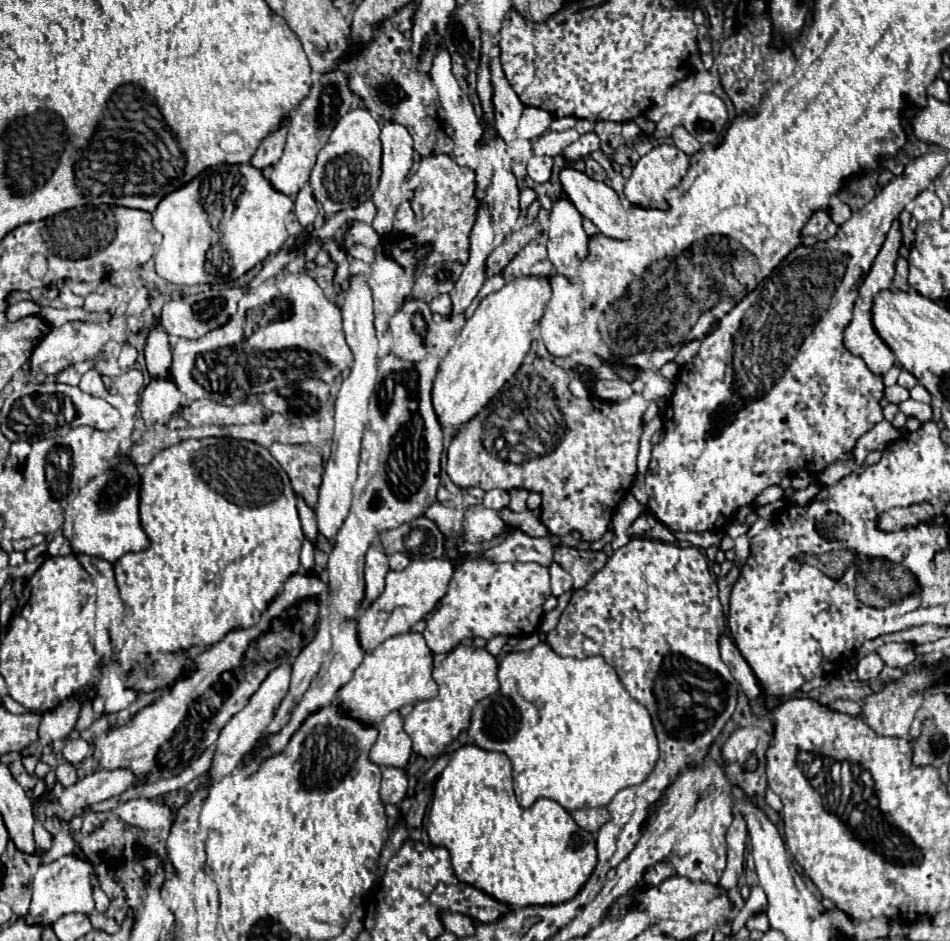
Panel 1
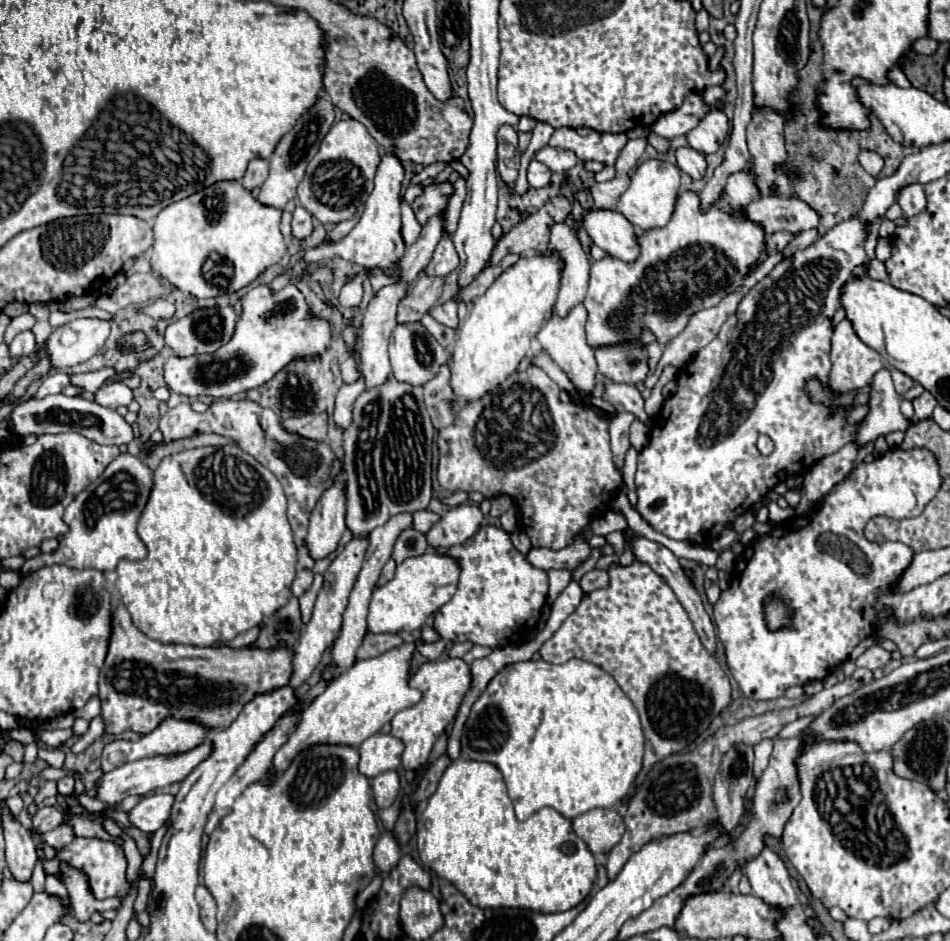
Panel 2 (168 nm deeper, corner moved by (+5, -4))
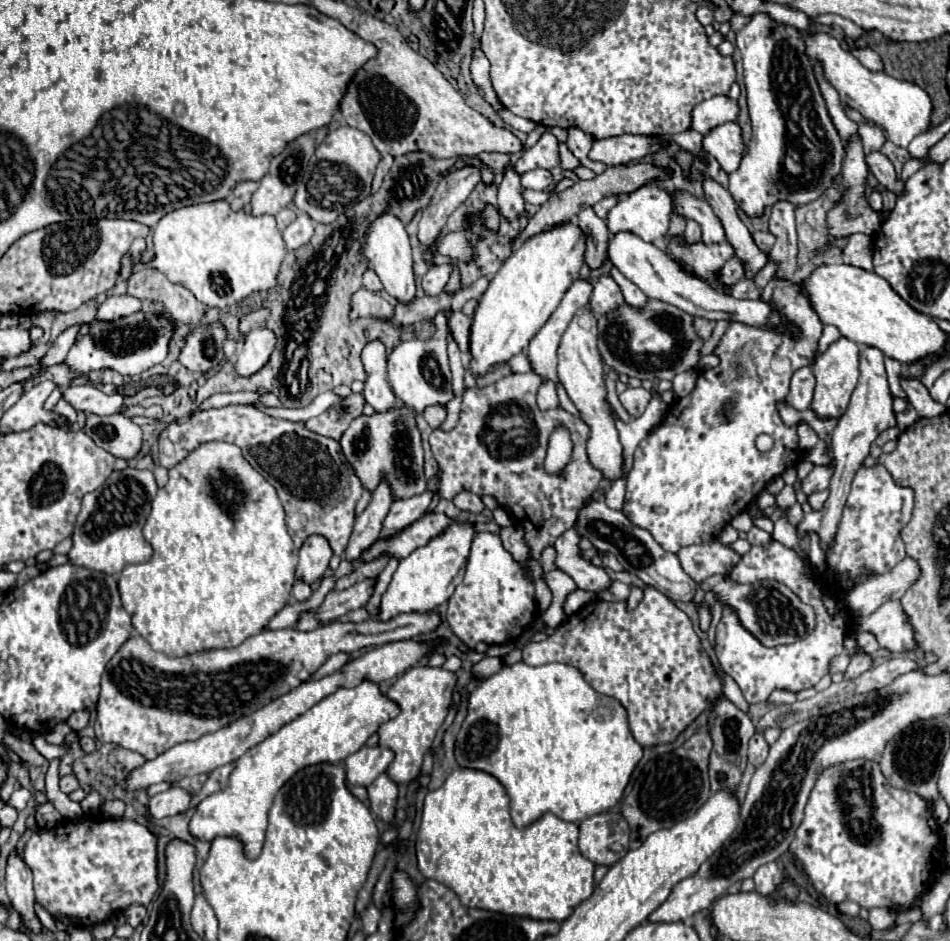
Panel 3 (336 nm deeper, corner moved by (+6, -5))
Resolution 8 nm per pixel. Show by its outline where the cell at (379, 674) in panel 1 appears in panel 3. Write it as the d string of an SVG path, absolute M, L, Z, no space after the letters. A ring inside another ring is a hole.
M363 680L359 686L345 688L325 696L311 706L305 714L297 716L261 744L243 754L235 770L229 776L229 790L207 796L195 810L189 832L195 838L211 842L215 836L237 836L245 844L245 854L257 858L265 840L267 812L273 804L277 790L301 768L319 762L343 762L349 754L355 754L365 746L367 738L379 730L381 724L399 716L401 708L379 690L373 680Z

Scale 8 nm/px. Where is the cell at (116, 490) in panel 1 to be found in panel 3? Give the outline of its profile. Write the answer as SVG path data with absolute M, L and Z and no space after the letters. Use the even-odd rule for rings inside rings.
M129 466L125 470L115 470L99 490L83 496L81 512L73 530L73 548L67 554L69 562L73 566L113 576L119 574L127 564L147 562L153 554L153 548L145 542L141 528L151 512L155 494L157 482L151 470L137 470Z

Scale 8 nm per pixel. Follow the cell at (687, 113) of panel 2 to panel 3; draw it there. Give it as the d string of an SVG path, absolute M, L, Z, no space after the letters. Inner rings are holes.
M713 96L709 100L699 102L693 108L691 128L699 134L705 134L709 132L709 128L715 128L717 124L737 120L737 114L739 114L739 106L735 100L727 96Z

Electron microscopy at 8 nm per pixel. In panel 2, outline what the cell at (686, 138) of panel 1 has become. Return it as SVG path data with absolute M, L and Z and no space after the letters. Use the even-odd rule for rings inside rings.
M680 147L676 151L676 159L678 159L678 167L688 173L692 179L702 179L706 173L706 159L702 153L690 149L690 147Z

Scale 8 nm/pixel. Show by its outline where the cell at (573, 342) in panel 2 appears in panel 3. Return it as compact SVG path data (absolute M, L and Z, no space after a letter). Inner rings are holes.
M589 306L579 308L575 312L571 324L561 336L557 358L559 358L559 364L557 364L559 380L565 386L571 402L581 412L581 418L591 428L591 438L587 442L589 460L595 468L603 472L605 478L617 480L621 476L623 446L619 442L619 434L617 434L617 428L615 428L615 422L613 422L613 416L607 404L607 396L605 396L607 390L605 390L605 380L603 380L603 360L597 350L597 318Z

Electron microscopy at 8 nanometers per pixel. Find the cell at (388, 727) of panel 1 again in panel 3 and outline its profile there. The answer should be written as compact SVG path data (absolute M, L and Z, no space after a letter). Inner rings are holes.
M363 746L359 752L351 754L343 766L347 772L347 780L353 786L369 786L381 772L389 768L395 754L389 748L381 746Z

